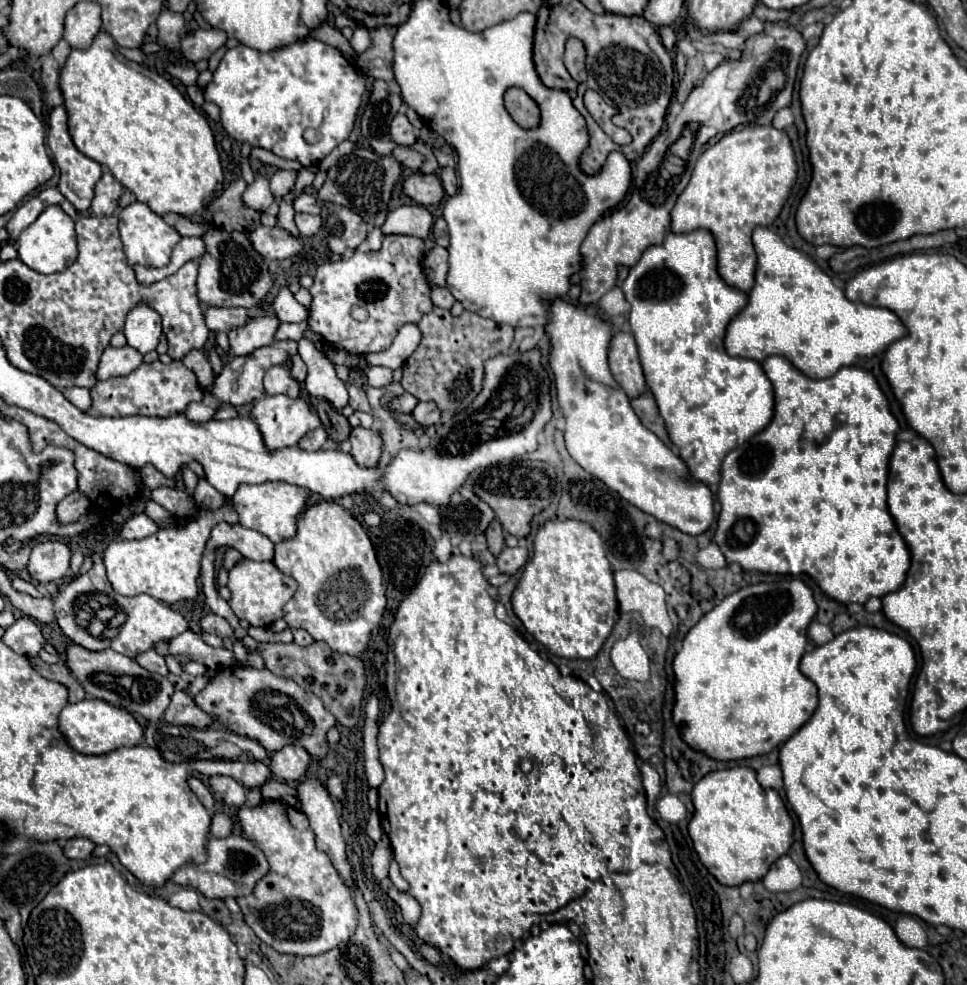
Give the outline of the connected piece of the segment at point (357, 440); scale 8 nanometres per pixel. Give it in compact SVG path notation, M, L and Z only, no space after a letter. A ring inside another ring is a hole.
M358 426L358 428L352 428L350 442L352 442L352 452L350 454L354 456L354 460L360 466L370 468L370 466L378 464L380 454L382 454L380 432L374 432L374 430Z

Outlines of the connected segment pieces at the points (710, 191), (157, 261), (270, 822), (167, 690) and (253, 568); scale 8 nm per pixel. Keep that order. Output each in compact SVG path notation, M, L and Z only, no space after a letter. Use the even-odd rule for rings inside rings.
M748 126L744 130L734 130L720 138L714 146L710 146L696 162L692 178L684 192L678 196L678 202L672 210L672 232L692 232L698 228L706 228L716 236L718 246L718 272L726 284L750 292L754 286L756 274L756 252L752 246L752 230L756 226L770 226L784 202L790 196L790 190L796 182L796 156L792 142L784 130L770 126Z
M134 202L134 204L126 206L124 210L120 210L118 218L120 218L120 236L122 236L124 254L128 258L128 264L142 264L148 268L164 268L170 262L172 248L180 242L182 236L176 232L176 228L168 226L162 220L162 216L152 212L146 204Z
M262 802L256 808L242 806L238 820L244 834L266 854L270 872L250 896L236 902L242 908L246 924L256 936L282 954L314 956L336 948L348 940L358 924L354 898L336 872L332 860L314 844L314 832L304 812L284 802Z
M72 644L66 650L66 666L78 678L78 682L82 684L86 694L106 700L114 706L126 708L132 714L140 714L146 720L160 720L174 694L174 686L170 684L168 678L144 670L136 660L126 658L114 650L92 652L78 644Z
M242 558L228 574L228 590L230 590L230 608L238 618L248 620L252 626L266 628L278 618L282 618L284 604L294 596L296 592L296 580L292 576L282 574L274 562L254 562L248 558Z

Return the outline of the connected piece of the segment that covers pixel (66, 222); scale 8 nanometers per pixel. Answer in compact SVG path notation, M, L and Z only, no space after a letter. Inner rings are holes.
M48 206L36 218L36 222L32 222L26 230L20 232L16 240L16 250L18 250L20 260L40 274L54 274L54 272L66 270L68 264L72 264L78 256L74 220L60 206Z

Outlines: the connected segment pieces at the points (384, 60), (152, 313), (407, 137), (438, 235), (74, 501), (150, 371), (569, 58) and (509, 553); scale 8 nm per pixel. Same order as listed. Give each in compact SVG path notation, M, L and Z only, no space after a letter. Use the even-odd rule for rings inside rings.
M382 26L382 28L370 30L372 48L368 48L364 54L358 56L358 66L364 74L386 80L386 82L394 82L394 74L392 74L394 34L396 34L394 26Z
M144 302L136 304L126 316L124 334L128 338L128 344L132 348L136 348L140 354L154 350L158 346L158 338L162 334L160 314Z
M400 110L392 124L390 124L390 138L398 144L398 146L412 146L416 142L414 138L414 130L412 130L412 124L408 122L404 110Z
M438 218L432 226L432 238L438 246L448 246L448 228L446 228L446 222L444 218Z
M72 492L72 494L68 494L60 504L58 504L58 510L56 510L56 514L58 514L58 520L62 522L62 524L68 524L68 522L76 522L82 514L86 514L88 510L90 510L90 506L92 506L92 502L88 500L88 496L84 496L82 492Z
M160 360L142 364L132 374L122 378L108 378L98 382L92 390L92 408L88 414L92 416L158 416L168 418L174 414L184 414L190 402L202 402L204 392L198 384L198 378L192 370L188 370L180 360L170 364L162 364Z
M568 38L566 50L564 50L564 62L566 62L566 70L570 72L570 76L576 82L584 82L586 80L584 60L586 60L584 44L580 44L580 40L576 40L576 38Z
M504 548L498 556L498 568L502 574L516 574L528 562L528 548Z

